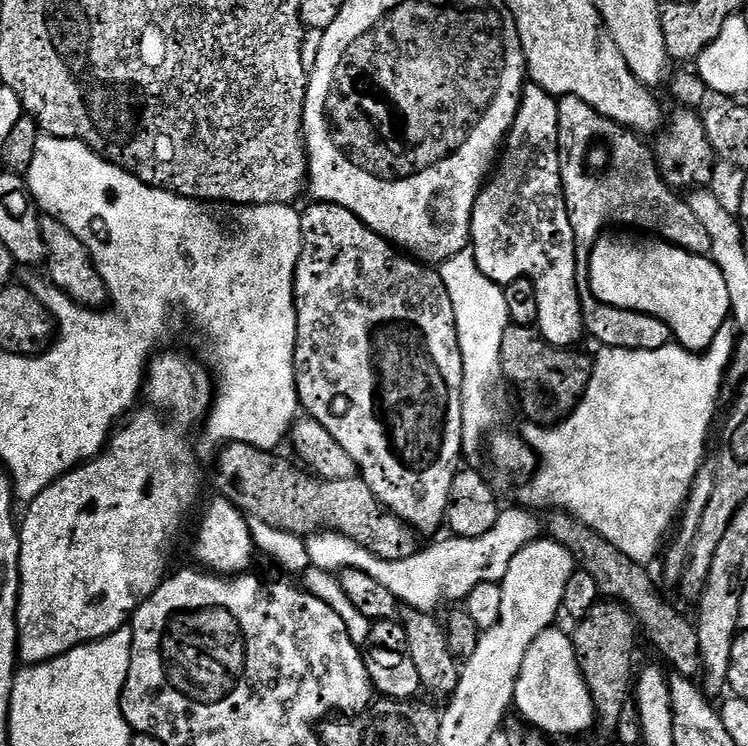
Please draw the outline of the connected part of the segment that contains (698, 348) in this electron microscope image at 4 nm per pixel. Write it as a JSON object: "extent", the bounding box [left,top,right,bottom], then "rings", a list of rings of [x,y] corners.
{"extent":[588,235,732,354],"rings":[[[601,235],[596,241],[596,245],[592,247],[592,257],[590,258],[590,266],[588,267],[588,281],[592,284],[592,293],[603,303],[614,306],[615,308],[625,308],[626,310],[634,310],[635,312],[645,312],[654,318],[658,318],[662,322],[668,324],[668,329],[672,332],[675,343],[680,347],[688,349],[690,352],[697,354],[709,348],[714,342],[714,338],[718,334],[718,330],[722,325],[729,323],[732,307],[730,306],[730,290],[726,290],[726,278],[722,278],[722,270],[718,270],[718,266],[707,255],[697,254],[695,251],[687,248],[678,248],[674,244],[669,244],[659,238],[645,238],[640,236],[608,236]]]}

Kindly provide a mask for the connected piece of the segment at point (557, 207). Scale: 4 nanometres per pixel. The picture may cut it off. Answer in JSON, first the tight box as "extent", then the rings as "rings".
{"extent":[470,82,585,348],"rings":[[[531,82],[525,83],[524,91],[520,93],[520,105],[502,145],[498,163],[490,179],[476,195],[472,211],[470,247],[473,258],[478,262],[478,270],[482,270],[482,274],[486,274],[486,278],[490,278],[494,283],[503,286],[521,278],[534,282],[534,290],[538,290],[536,324],[546,342],[556,348],[572,348],[575,340],[580,335],[585,335],[584,311],[576,285],[574,230],[570,226],[570,214],[560,173],[558,100]]]}

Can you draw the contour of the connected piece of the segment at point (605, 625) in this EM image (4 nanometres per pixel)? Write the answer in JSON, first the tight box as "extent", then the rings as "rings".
{"extent":[570,602,638,730],"rings":[[[597,602],[592,607],[592,613],[575,627],[570,632],[572,645],[576,651],[580,673],[596,707],[599,727],[614,730],[618,726],[622,708],[630,701],[634,692],[632,655],[636,652],[636,632],[638,636],[636,618],[622,604]]]}

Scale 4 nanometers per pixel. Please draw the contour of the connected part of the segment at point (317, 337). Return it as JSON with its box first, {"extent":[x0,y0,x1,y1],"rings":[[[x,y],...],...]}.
{"extent":[294,202,464,533],"rings":[[[312,202],[308,209],[303,209],[300,212],[300,221],[302,222],[302,254],[298,258],[296,283],[294,285],[294,295],[296,298],[296,353],[294,354],[294,366],[296,367],[296,389],[300,399],[300,407],[307,415],[313,416],[318,422],[322,422],[322,426],[326,426],[326,430],[330,430],[330,438],[334,438],[334,442],[338,442],[338,446],[342,446],[342,450],[346,450],[346,454],[350,454],[350,458],[354,458],[359,479],[364,480],[366,486],[370,486],[372,493],[383,502],[388,511],[393,512],[405,524],[409,524],[411,528],[416,529],[417,533],[436,532],[445,523],[448,514],[450,486],[454,482],[458,469],[461,467],[460,456],[462,457],[464,452],[464,431],[462,430],[462,350],[458,346],[458,330],[454,322],[454,306],[450,302],[450,294],[446,290],[440,273],[435,267],[421,262],[419,259],[409,258],[407,255],[401,254],[384,237],[372,231],[371,228],[367,228],[355,214],[342,206]]]}

